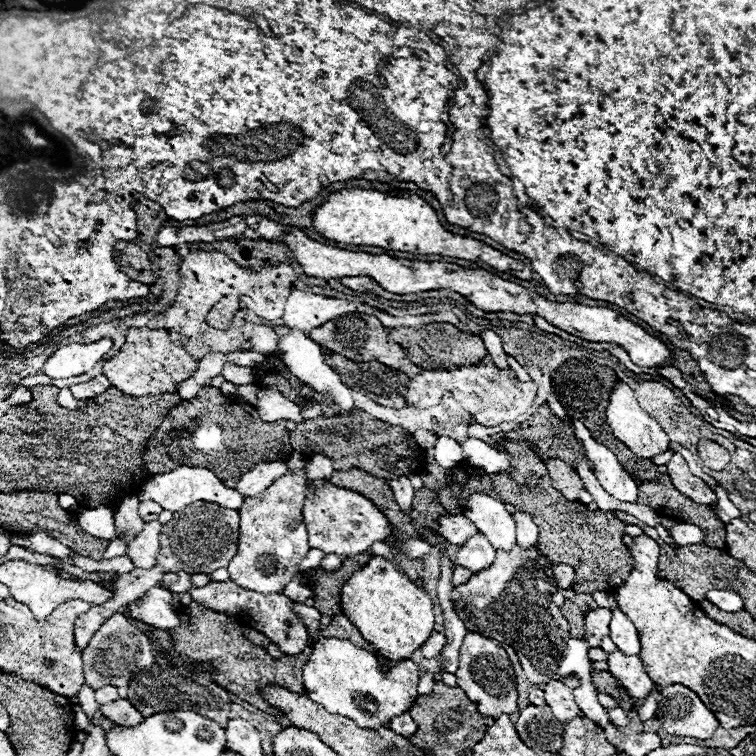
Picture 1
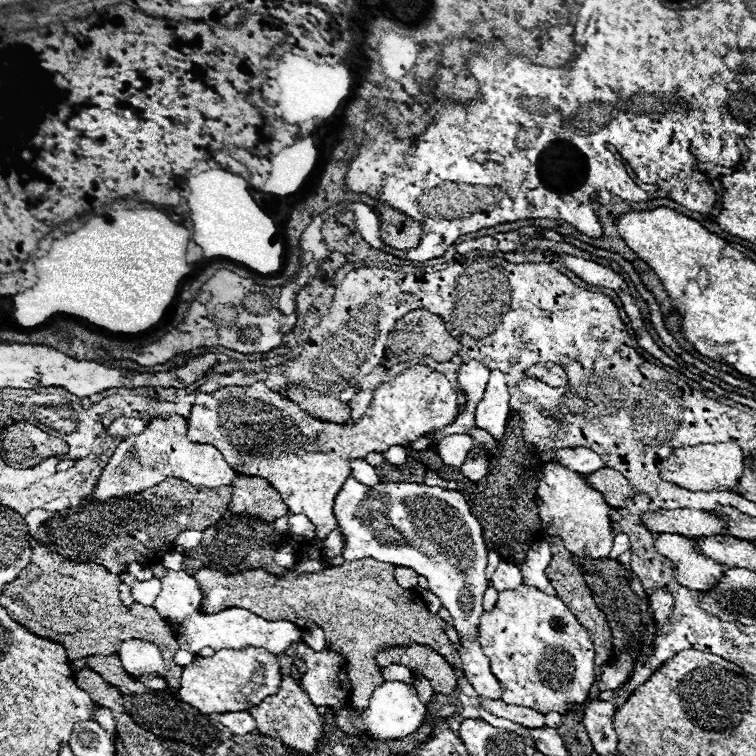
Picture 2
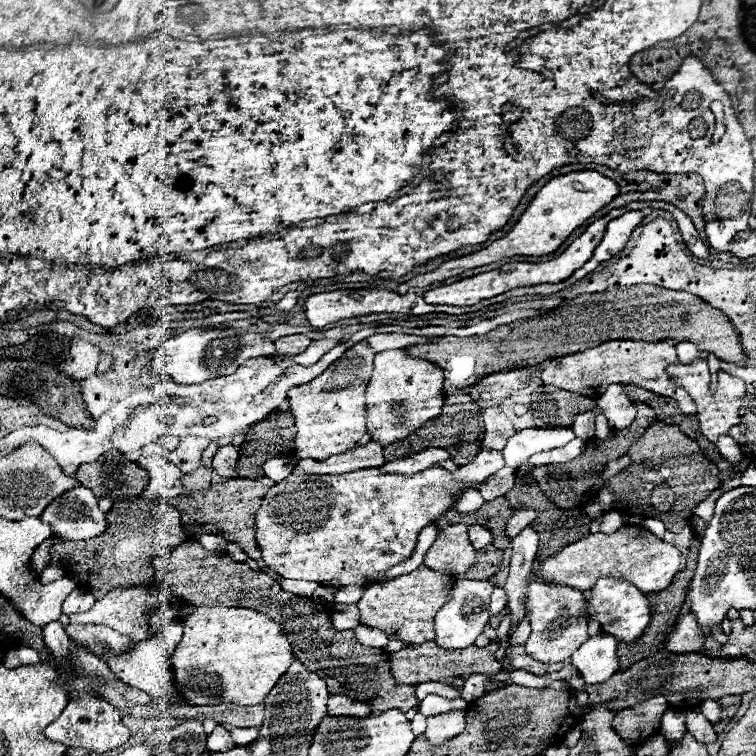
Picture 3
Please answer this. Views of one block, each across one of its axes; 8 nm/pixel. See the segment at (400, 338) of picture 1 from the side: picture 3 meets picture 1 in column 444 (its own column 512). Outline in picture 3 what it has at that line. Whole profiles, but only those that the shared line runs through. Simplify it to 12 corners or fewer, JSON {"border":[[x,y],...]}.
{"border":[[660,286],[580,294],[486,336],[406,350],[452,394],[488,374],[608,342],[692,342],[746,358],[694,294]]}

